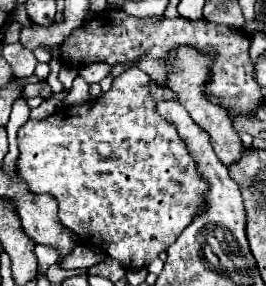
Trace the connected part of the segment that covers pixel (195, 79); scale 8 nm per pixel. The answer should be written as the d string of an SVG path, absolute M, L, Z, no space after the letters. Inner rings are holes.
M182 46L182 50L178 48L172 56L174 56L174 58L170 58L170 60L174 60L174 62L170 62L170 72L174 72L174 74L170 74L170 78L168 78L170 90L180 96L180 104L190 112L192 120L194 120L202 130L206 130L206 134L210 136L210 142L212 142L214 152L216 152L216 156L220 158L220 162L222 162L224 166L232 166L234 162L238 162L238 160L242 158L242 152L244 152L246 148L244 148L238 132L234 130L228 112L226 112L224 108L216 106L216 104L212 104L212 102L206 98L206 94L204 94L204 84L206 84L208 74L210 74L210 60L212 60L212 58L206 56L206 54L202 54L202 52L198 52L196 48L190 48L190 46Z

